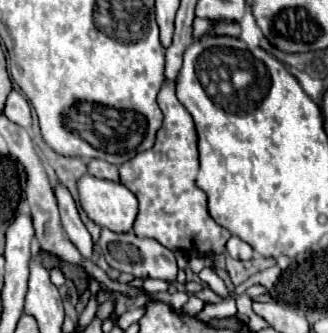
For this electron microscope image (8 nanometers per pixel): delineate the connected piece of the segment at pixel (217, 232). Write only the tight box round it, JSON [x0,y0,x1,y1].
[119,80,231,256]

